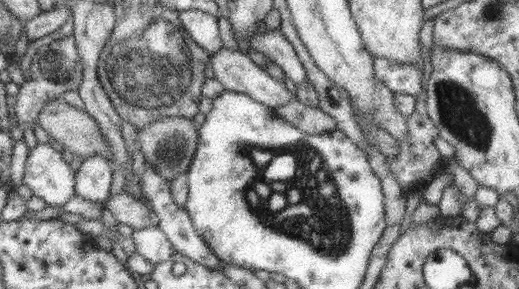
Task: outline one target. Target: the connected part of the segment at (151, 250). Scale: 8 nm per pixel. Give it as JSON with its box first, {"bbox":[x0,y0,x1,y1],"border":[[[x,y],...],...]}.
{"bbox":[131,225,176,265],"border":[[[158,225],[134,229],[131,239],[135,242],[138,253],[156,265],[169,261],[176,253],[175,246]]]}

